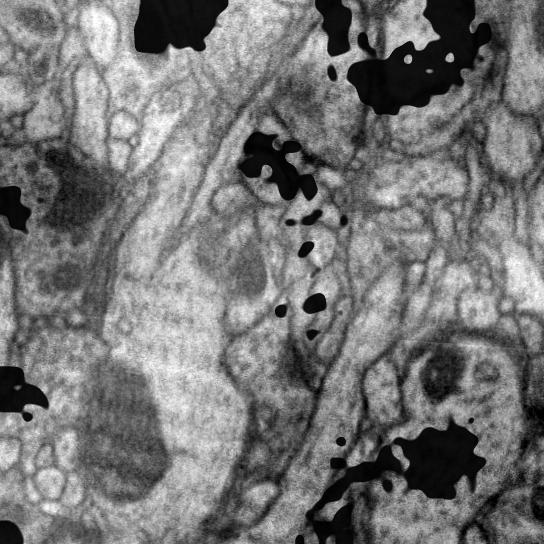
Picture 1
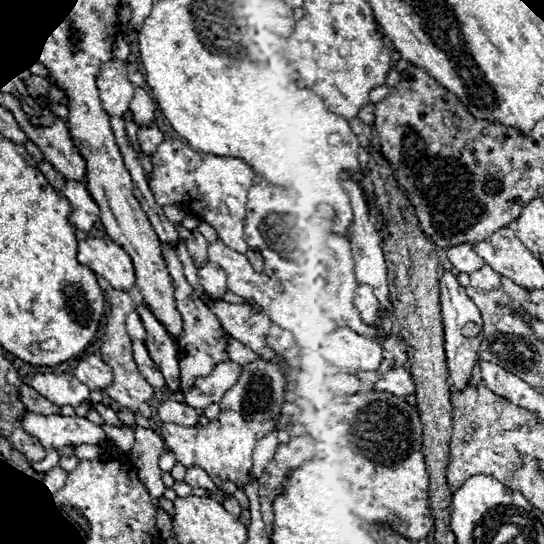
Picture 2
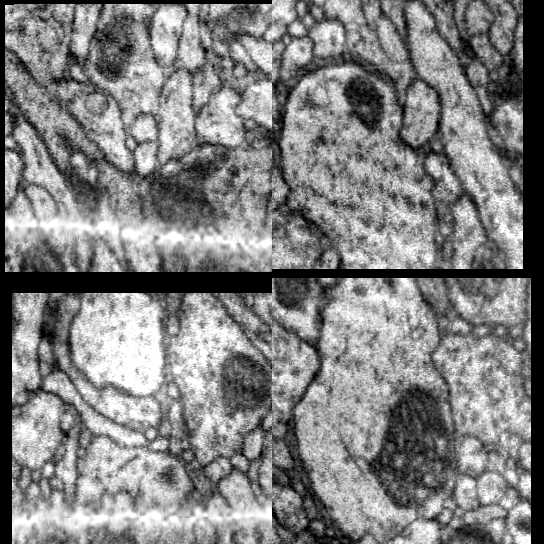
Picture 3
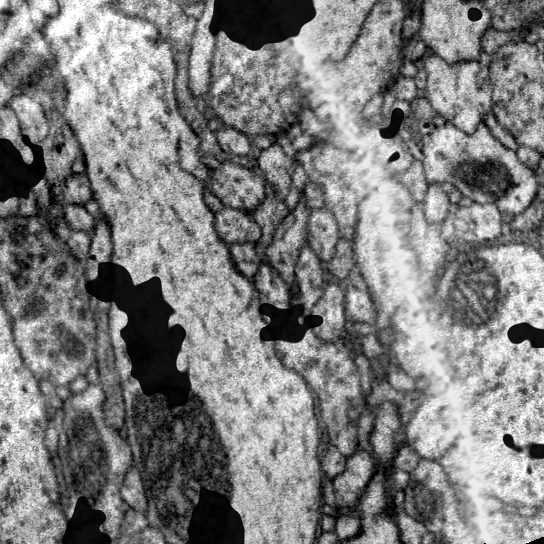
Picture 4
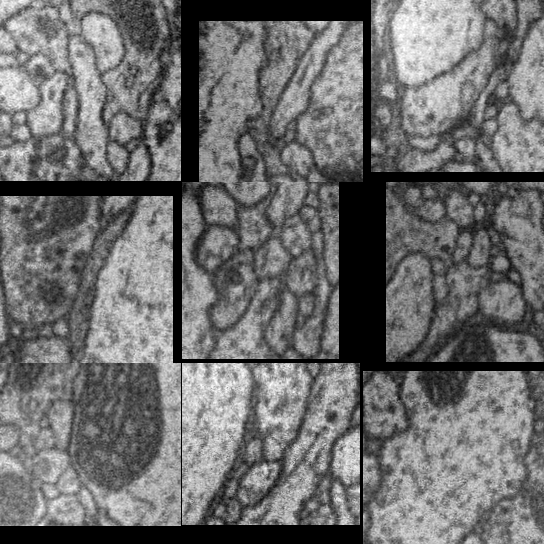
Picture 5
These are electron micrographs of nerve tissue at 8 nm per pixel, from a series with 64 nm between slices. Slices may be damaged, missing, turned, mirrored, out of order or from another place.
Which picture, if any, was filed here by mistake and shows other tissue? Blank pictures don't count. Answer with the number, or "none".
none

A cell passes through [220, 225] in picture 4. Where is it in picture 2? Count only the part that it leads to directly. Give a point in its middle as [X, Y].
[365, 302]

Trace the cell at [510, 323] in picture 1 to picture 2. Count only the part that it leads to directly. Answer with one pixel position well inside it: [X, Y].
[59, 388]

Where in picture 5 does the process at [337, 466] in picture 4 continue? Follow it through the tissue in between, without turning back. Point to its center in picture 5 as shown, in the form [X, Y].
[254, 448]

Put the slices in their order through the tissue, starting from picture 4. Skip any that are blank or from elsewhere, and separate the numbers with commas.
4, 5, 1, 3, 2

